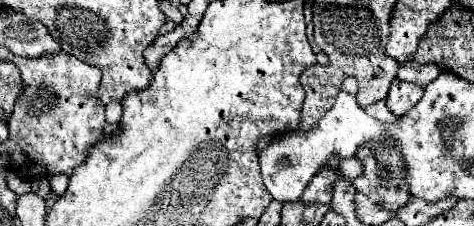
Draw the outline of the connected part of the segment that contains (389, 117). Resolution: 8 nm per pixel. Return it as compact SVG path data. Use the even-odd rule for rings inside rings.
M377 101L377 103L369 105L365 109L365 113L375 117L375 119L379 119L379 121L383 121L383 123L397 123L397 115L393 115L393 111L389 111L385 101Z

